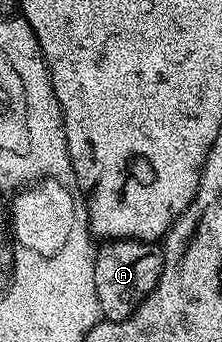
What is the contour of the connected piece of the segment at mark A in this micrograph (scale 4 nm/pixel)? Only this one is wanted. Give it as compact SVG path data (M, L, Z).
M135 238L103 241L94 255L96 296L100 300L102 318L107 322L119 322L130 317L131 312L156 288L161 271L162 251L155 243Z

